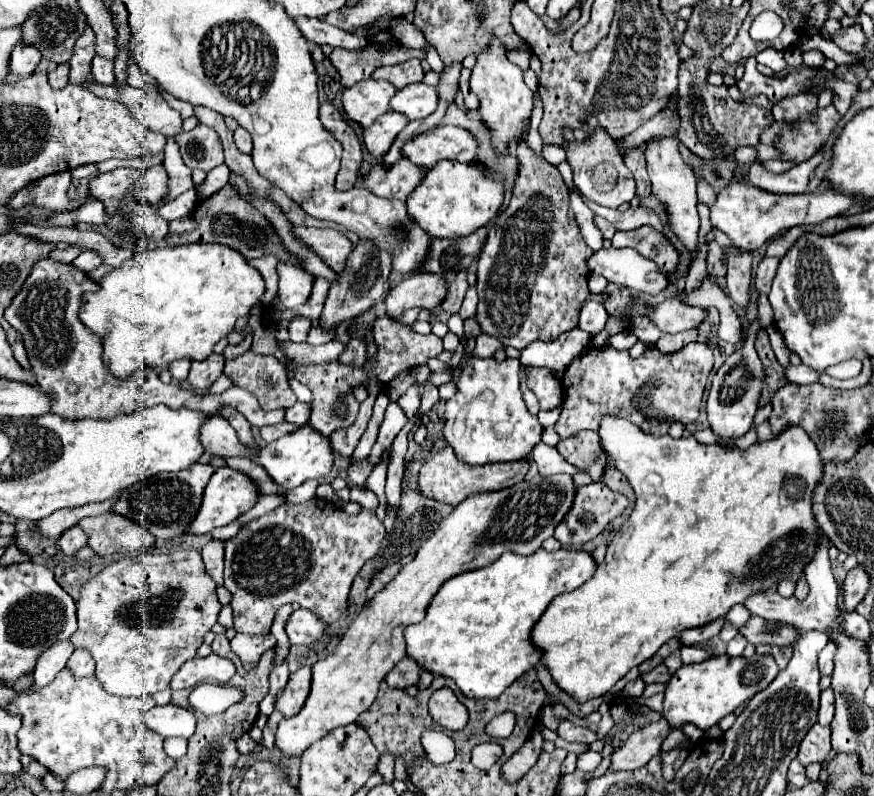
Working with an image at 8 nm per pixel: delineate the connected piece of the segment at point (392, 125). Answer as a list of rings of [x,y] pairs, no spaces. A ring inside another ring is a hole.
[[[389,112],[383,114],[381,118],[377,118],[377,122],[369,128],[365,128],[363,132],[363,142],[367,146],[367,150],[373,156],[381,156],[389,150],[389,146],[393,144],[395,136],[409,124],[405,114],[397,114],[397,112]]]

